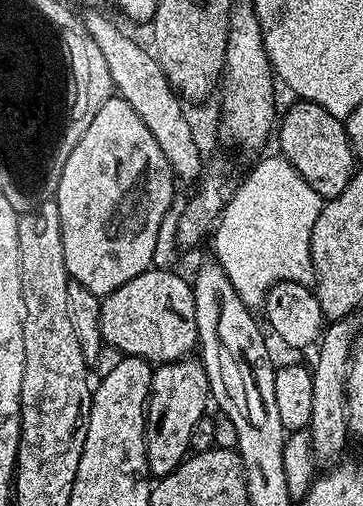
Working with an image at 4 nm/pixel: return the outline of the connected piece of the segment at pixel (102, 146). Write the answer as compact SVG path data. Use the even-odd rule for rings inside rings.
M113 97L98 109L86 137L74 145L66 167L58 182L54 201L58 205L58 217L62 221L62 253L66 253L66 269L69 280L76 282L98 296L114 293L126 281L134 281L138 273L152 267L154 245L158 241L158 225L170 209L172 199L178 193L178 183L170 165L158 149L158 141L150 129L142 125L142 117L130 109L126 100Z

